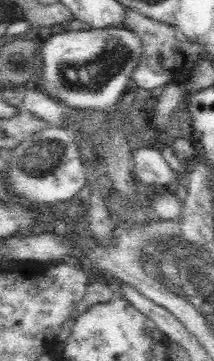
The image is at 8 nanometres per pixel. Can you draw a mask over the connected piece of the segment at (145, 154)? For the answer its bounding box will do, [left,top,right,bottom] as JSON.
[131,145,179,188]

